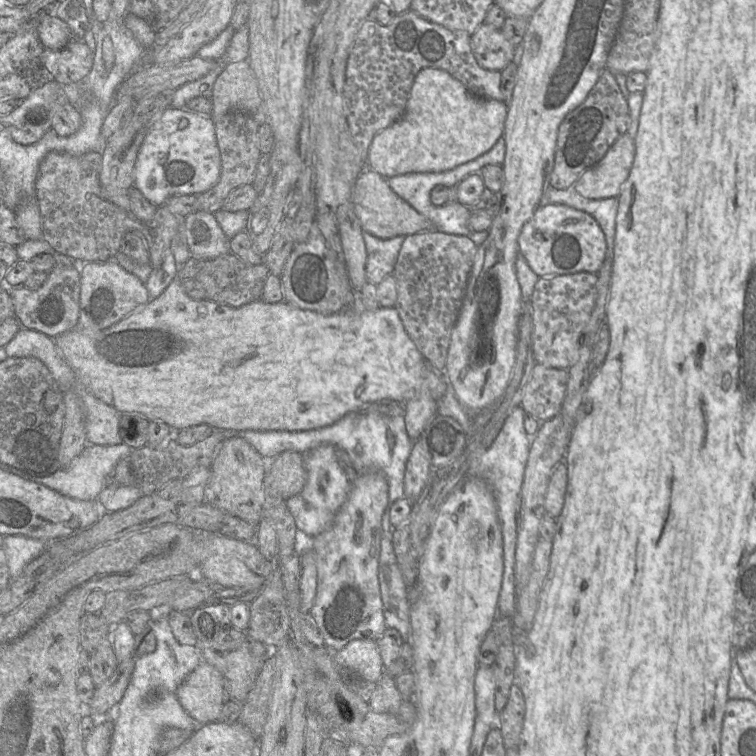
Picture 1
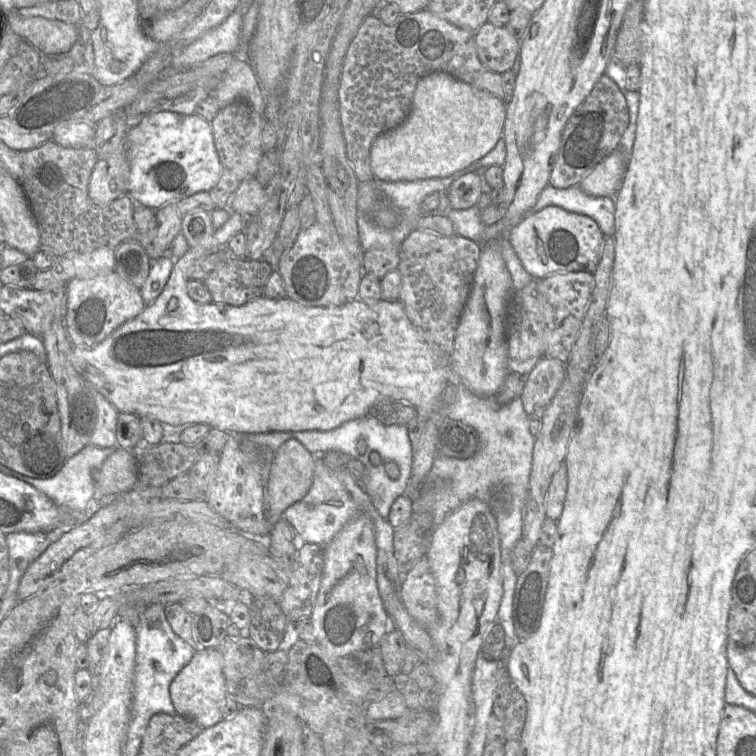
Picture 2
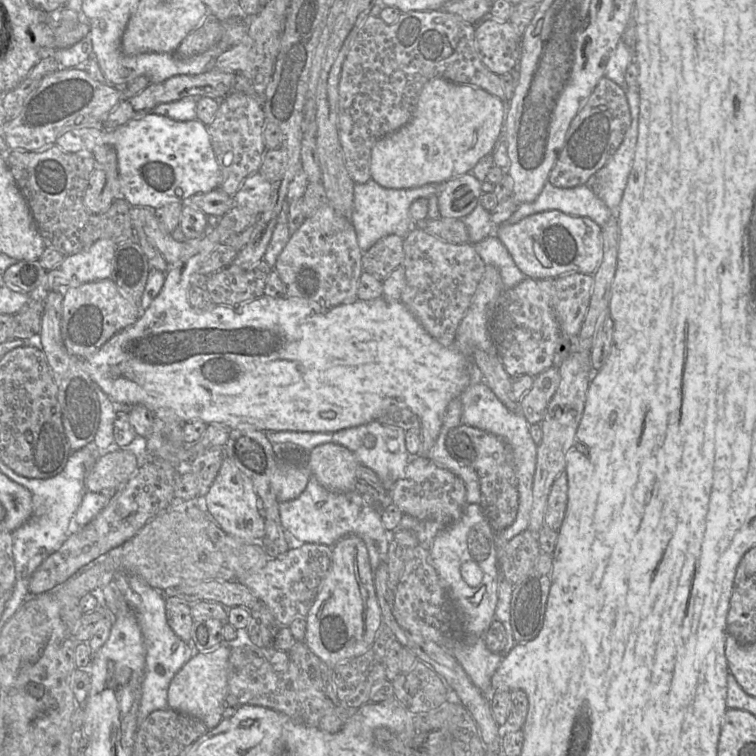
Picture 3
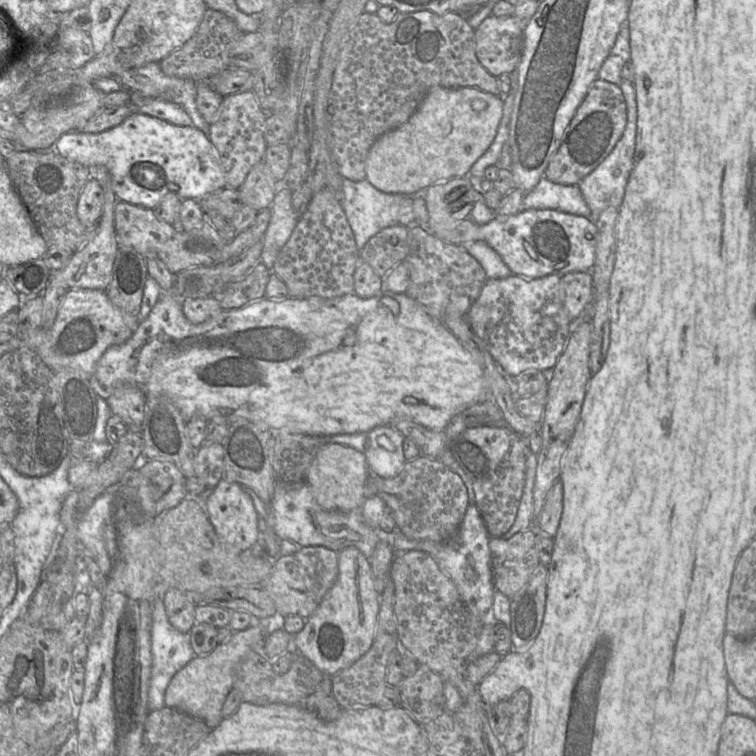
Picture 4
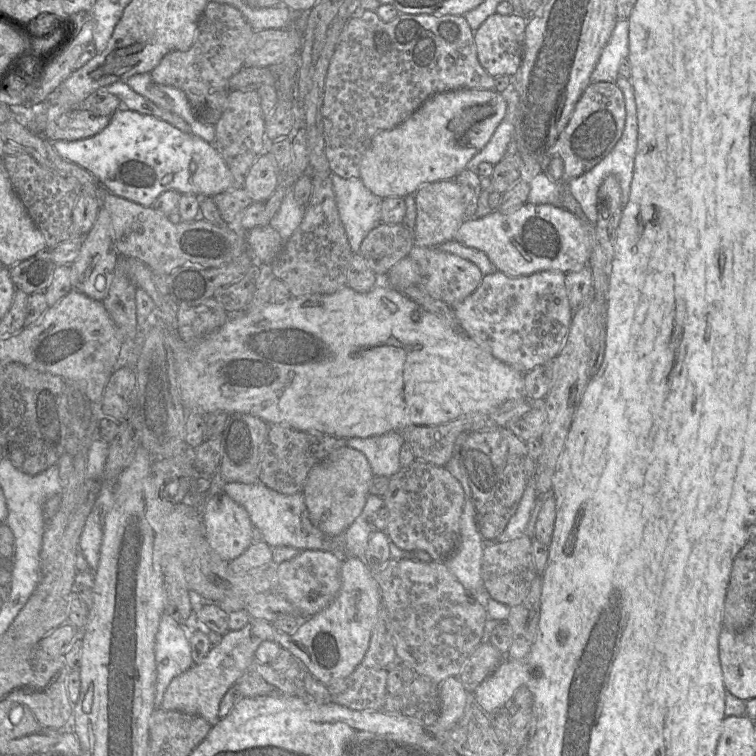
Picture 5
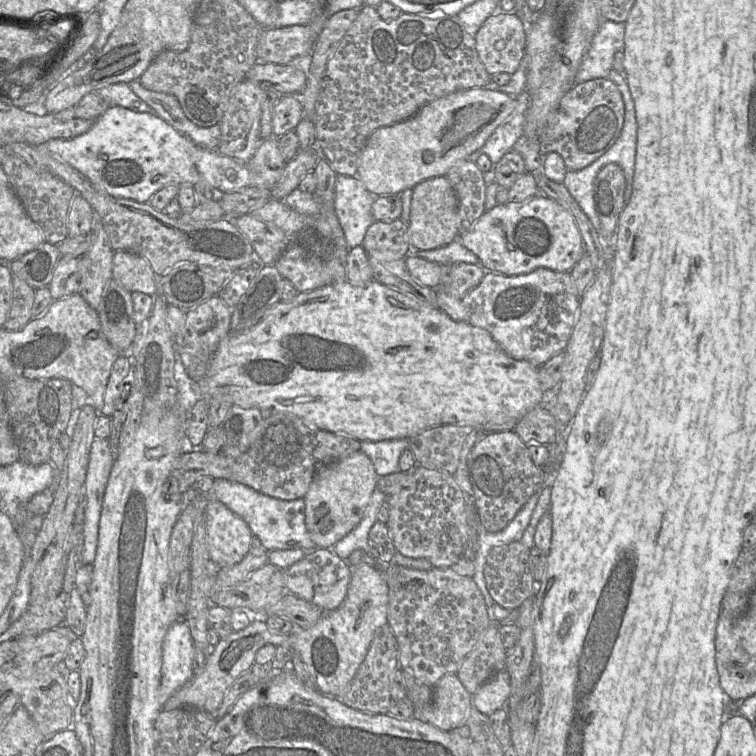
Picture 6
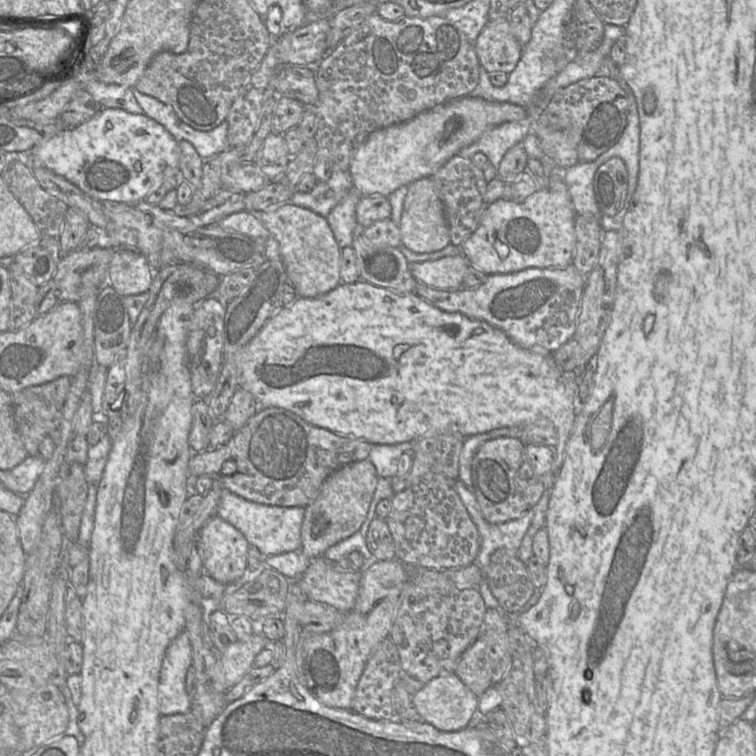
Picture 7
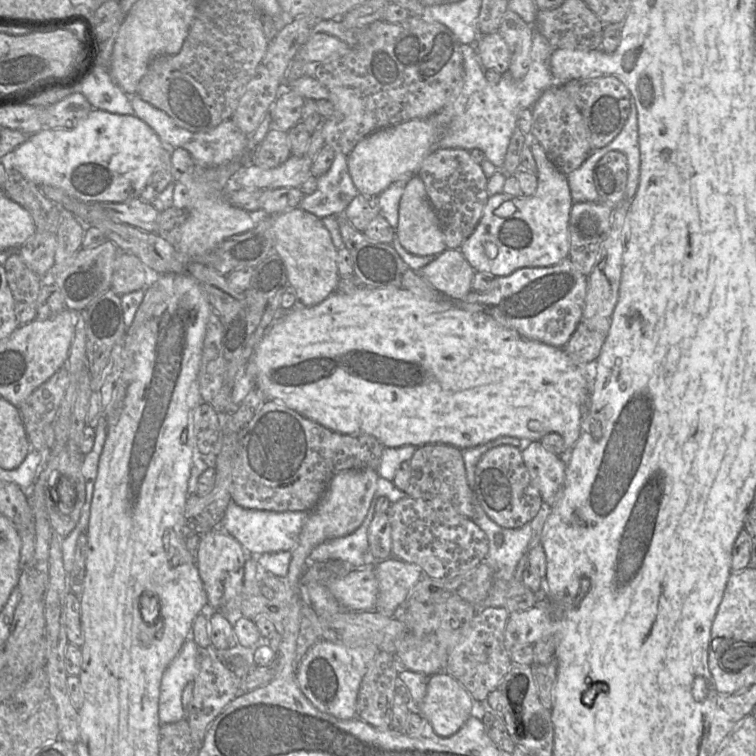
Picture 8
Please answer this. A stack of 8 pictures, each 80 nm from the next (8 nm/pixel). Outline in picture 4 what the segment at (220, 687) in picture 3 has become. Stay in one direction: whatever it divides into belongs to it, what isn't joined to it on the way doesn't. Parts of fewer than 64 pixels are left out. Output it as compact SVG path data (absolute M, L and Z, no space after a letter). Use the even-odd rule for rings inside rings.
M278 617L272 621L254 621L248 628L234 632L227 642L218 644L210 653L194 656L171 679L165 692L165 706L201 719L211 729L216 728L223 719L222 707L233 689L235 669L239 661L251 650L261 649L266 636L278 624Z

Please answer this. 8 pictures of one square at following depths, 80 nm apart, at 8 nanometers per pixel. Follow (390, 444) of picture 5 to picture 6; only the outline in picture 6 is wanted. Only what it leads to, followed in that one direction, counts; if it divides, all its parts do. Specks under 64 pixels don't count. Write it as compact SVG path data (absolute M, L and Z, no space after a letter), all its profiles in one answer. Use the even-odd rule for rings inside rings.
M408 440L361 441L360 451L371 459L378 476L385 476L399 471L400 456L410 446Z

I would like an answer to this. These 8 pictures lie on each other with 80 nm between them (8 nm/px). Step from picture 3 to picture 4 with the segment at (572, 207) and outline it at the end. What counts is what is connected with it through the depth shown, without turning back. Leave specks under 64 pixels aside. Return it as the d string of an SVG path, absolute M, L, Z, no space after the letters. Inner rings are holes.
M543 176L534 189L525 193L519 211L555 209L594 219L578 185L554 183Z

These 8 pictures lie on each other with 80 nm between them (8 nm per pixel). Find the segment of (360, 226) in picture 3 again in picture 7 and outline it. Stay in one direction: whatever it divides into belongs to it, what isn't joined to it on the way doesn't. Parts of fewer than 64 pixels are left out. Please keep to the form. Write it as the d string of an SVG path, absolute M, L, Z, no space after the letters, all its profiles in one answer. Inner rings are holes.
M353 187L326 218L341 249L351 247L354 235L359 232L356 207L361 196L363 195Z

